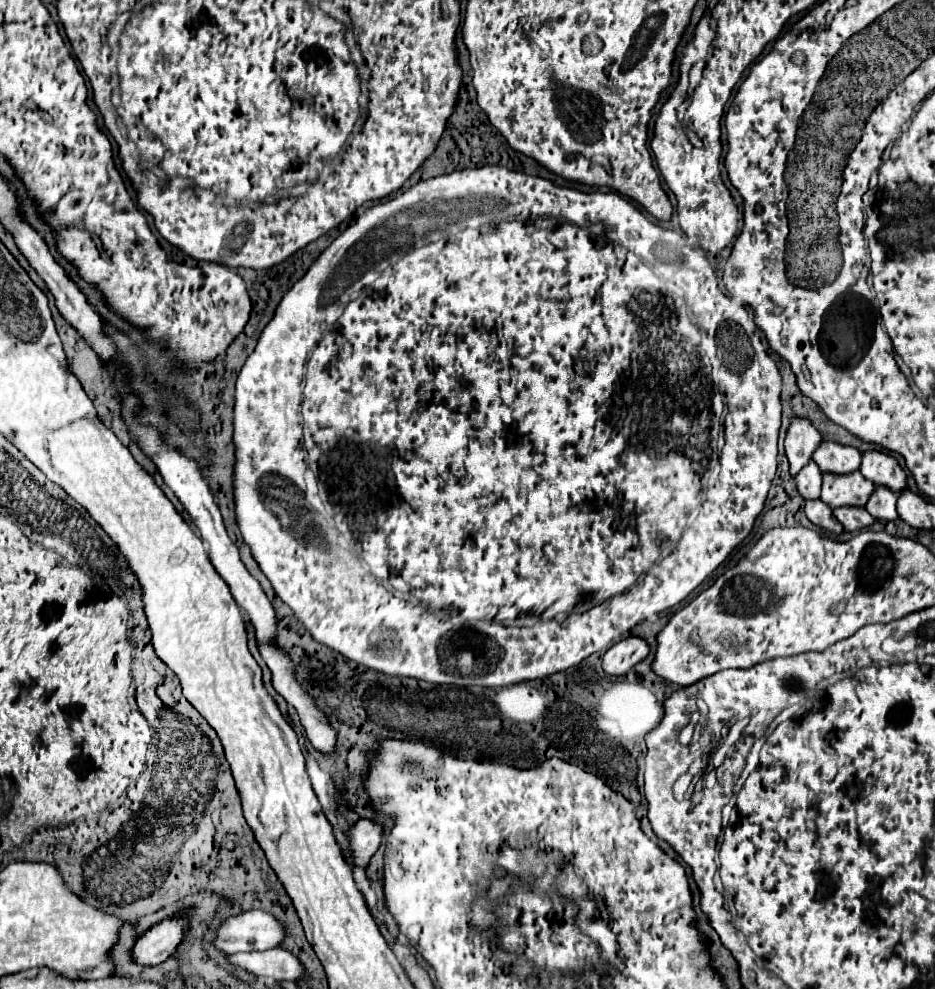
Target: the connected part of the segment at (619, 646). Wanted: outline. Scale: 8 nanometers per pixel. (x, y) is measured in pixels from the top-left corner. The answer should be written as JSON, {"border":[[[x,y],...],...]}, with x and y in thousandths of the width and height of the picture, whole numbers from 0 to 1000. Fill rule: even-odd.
{"border":[[[675,643],[675,645],[668,645],[668,647],[656,651],[645,661],[643,673],[645,673],[647,681],[664,684],[673,675],[677,675],[681,669],[686,669],[688,665],[692,665],[692,661],[694,661],[694,653],[686,645]]]}

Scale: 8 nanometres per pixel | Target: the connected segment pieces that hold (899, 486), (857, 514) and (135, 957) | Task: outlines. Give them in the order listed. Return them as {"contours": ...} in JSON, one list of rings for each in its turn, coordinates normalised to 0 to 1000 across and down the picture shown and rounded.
{"contours":[[[[940,455],[923,457],[923,467],[919,475],[927,485],[949,491],[955,497],[964,497],[970,491],[968,475],[961,471],[959,463],[953,459],[944,459]]],[[[893,514],[891,516],[893,524],[897,524],[897,528],[902,530],[904,536],[921,536],[921,534],[927,534],[936,528],[936,524],[925,516],[925,514]]],[[[183,926],[147,948],[140,959],[140,971],[149,977],[168,977],[187,963],[189,954],[196,950],[196,944],[196,926]]]]}

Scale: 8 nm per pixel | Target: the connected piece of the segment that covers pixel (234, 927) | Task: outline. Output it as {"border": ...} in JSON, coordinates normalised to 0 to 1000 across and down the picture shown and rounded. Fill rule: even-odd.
{"border":[[[281,920],[245,926],[230,940],[228,957],[239,965],[288,961],[303,950],[303,934]]]}

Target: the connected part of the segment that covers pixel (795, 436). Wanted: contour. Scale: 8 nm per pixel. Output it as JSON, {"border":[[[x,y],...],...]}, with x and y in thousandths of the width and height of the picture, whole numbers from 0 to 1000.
{"border":[[[850,421],[846,425],[840,441],[840,459],[846,471],[846,481],[850,481],[863,469],[863,465],[867,465],[867,459],[876,451],[876,447],[878,441],[863,423]]]}

